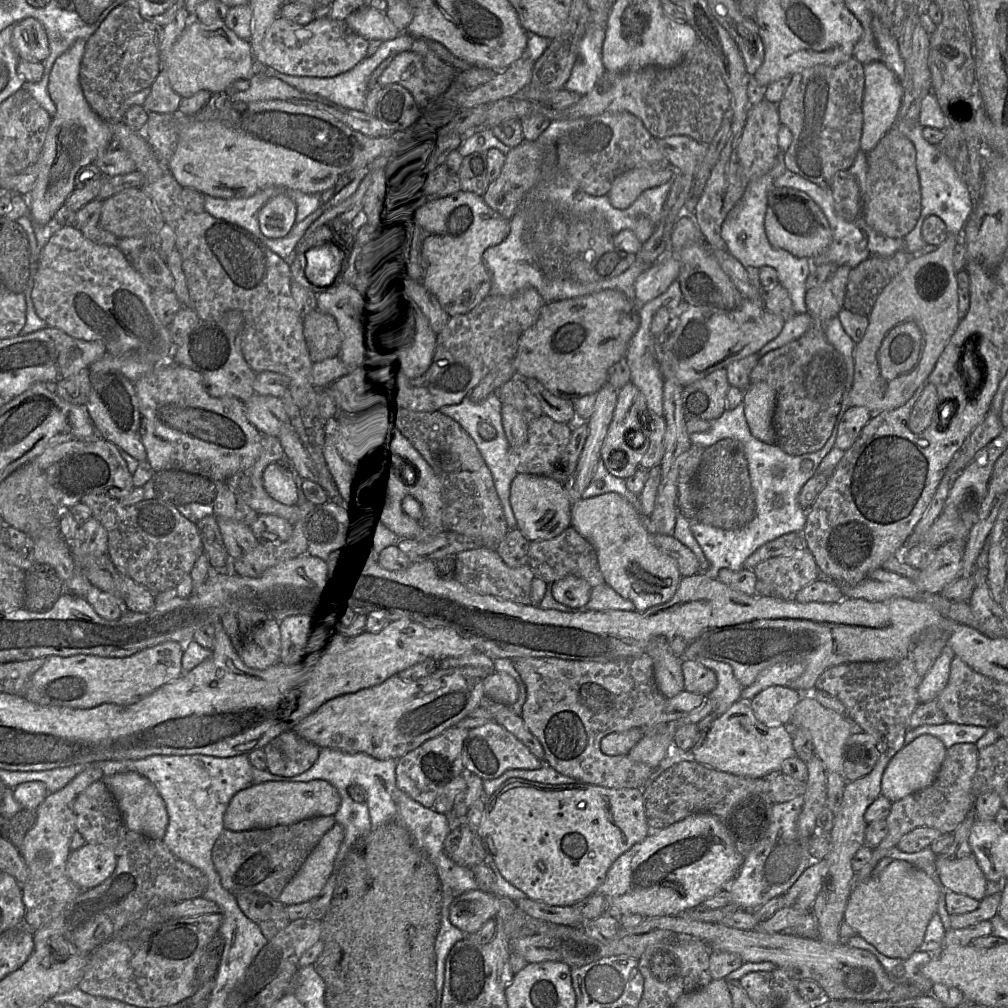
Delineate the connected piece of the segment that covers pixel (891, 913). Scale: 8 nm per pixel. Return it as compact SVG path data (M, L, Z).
M892 860L879 876L853 885L844 921L880 953L906 959L921 945L941 893L941 886L926 872L907 861Z

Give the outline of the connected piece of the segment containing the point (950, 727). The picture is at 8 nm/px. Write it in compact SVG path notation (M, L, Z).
M946 722L939 725L923 725L914 729L909 729L905 734L904 744L911 743L923 734L929 734L940 739L948 749L959 743L973 743L984 736L988 728L974 725L962 725Z

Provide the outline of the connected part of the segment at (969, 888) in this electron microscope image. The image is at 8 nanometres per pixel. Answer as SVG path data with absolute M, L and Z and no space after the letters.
M973 854L960 859L936 855L936 869L945 890L981 901L986 897L987 879Z

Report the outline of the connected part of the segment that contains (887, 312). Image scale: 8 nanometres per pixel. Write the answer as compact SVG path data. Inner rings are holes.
M948 234L936 251L927 255L914 255L882 290L868 315L869 325L866 333L854 348L854 378L850 406L866 407L871 412L871 417L883 411L899 408L931 374L960 321L959 289L953 267L953 250L960 241L961 237Z

